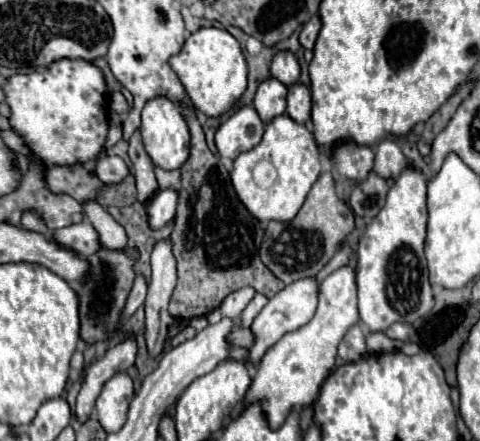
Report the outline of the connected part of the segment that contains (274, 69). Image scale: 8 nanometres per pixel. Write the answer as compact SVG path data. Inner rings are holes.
M279 50L271 62L271 76L291 86L299 80L299 62L291 50Z

